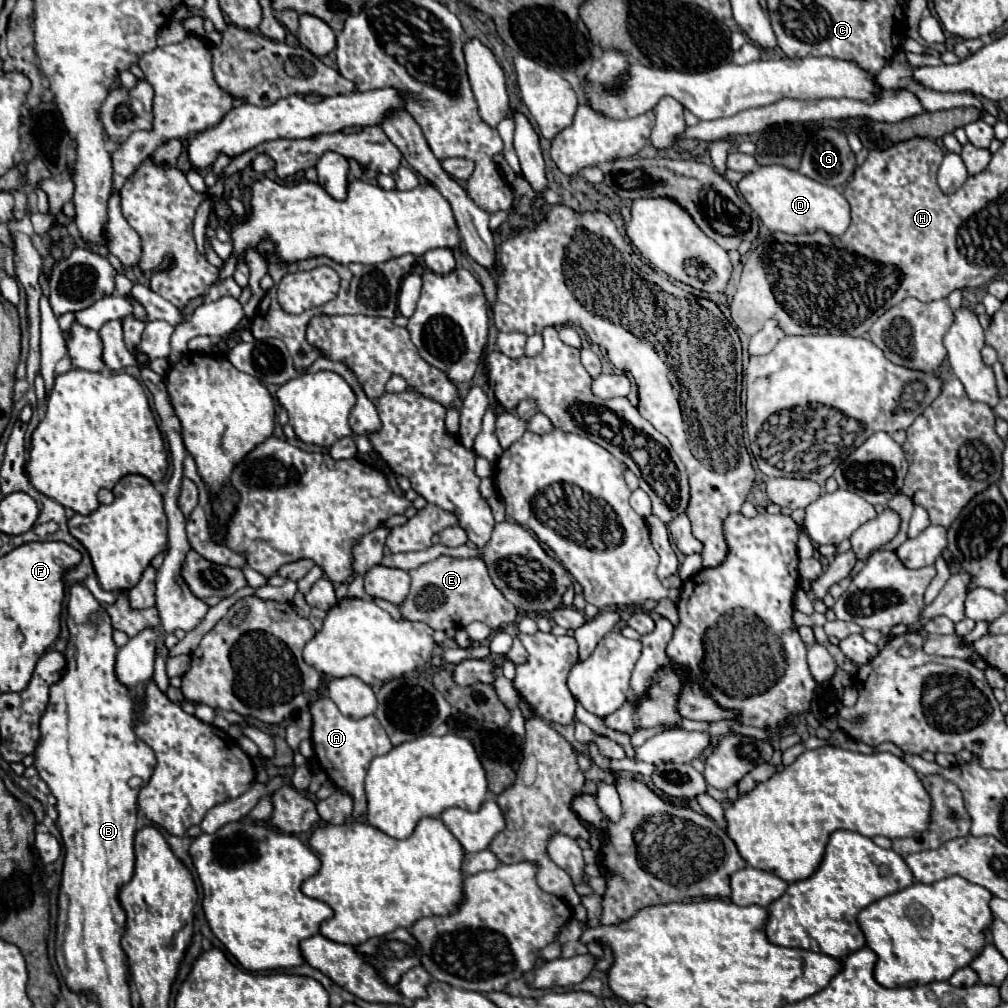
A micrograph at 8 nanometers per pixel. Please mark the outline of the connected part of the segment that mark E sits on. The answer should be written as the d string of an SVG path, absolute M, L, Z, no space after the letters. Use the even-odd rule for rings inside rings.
M440 556L428 564L422 564L408 572L412 578L412 588L400 612L408 620L418 620L428 624L434 630L464 628L470 622L486 622L492 630L498 630L502 624L512 624L518 616L514 604L510 604L498 588L494 588L486 566L478 558L456 560Z

